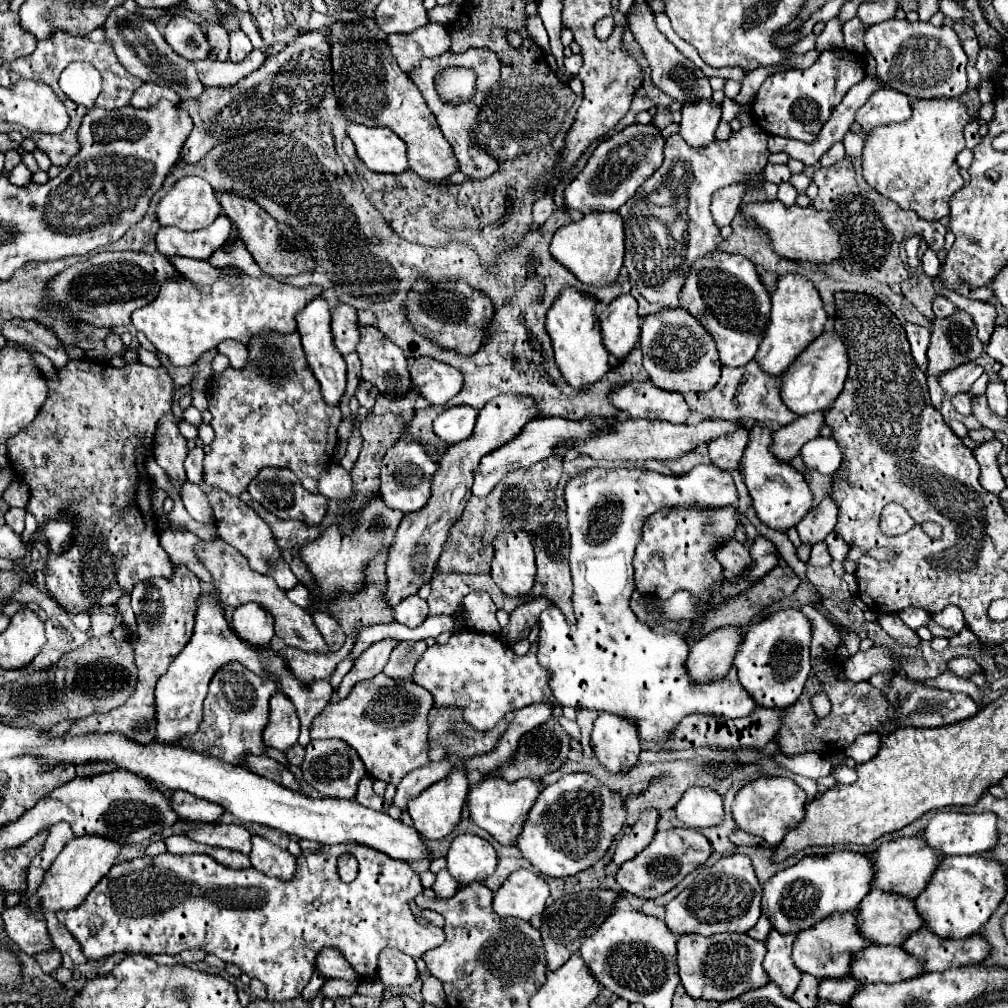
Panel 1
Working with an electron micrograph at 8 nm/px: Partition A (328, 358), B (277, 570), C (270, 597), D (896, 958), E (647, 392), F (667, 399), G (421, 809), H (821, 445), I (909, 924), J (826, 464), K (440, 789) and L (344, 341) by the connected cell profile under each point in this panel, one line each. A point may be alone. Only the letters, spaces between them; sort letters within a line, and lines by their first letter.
A
B
C
D
E F
G K
H J
I
L

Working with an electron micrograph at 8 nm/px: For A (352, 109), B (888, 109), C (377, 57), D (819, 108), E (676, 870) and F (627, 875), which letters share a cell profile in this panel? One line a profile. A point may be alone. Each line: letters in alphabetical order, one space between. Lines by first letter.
A C
B
D
E F

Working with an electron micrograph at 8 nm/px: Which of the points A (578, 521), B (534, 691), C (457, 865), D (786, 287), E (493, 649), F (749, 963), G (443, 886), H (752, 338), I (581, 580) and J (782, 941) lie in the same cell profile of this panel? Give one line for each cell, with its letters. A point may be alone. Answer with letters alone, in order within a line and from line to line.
A I
B E
C
D
F
G
H
J

